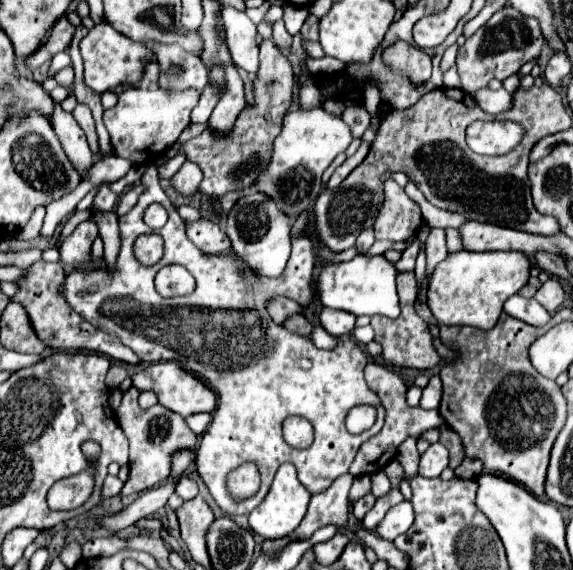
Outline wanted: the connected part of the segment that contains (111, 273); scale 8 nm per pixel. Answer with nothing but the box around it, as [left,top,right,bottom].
[64,166,384,516]

